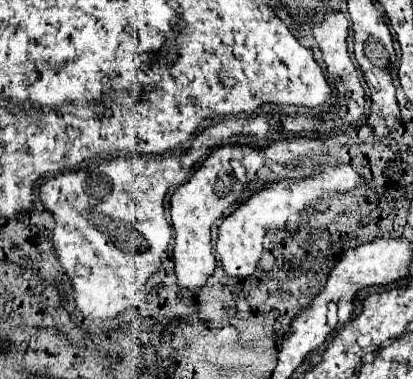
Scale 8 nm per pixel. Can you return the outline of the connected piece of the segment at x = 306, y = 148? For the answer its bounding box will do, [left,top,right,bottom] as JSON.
[171,140,317,292]

